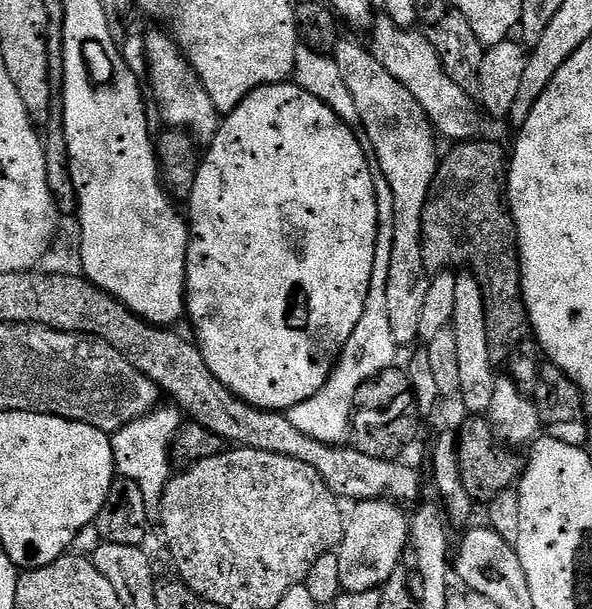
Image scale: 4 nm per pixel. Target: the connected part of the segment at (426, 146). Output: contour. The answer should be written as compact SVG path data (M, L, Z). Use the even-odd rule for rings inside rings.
M342 38L332 55L356 102L360 128L366 131L364 140L376 161L377 171L388 178L388 186L392 186L394 229L392 262L388 262L388 323L392 326L394 341L399 346L406 346L420 337L420 313L432 279L424 266L422 215L440 163L436 129L426 117L420 102L416 102L410 91L396 82L396 78L392 78L380 62L376 62L369 47L361 48L356 41Z

